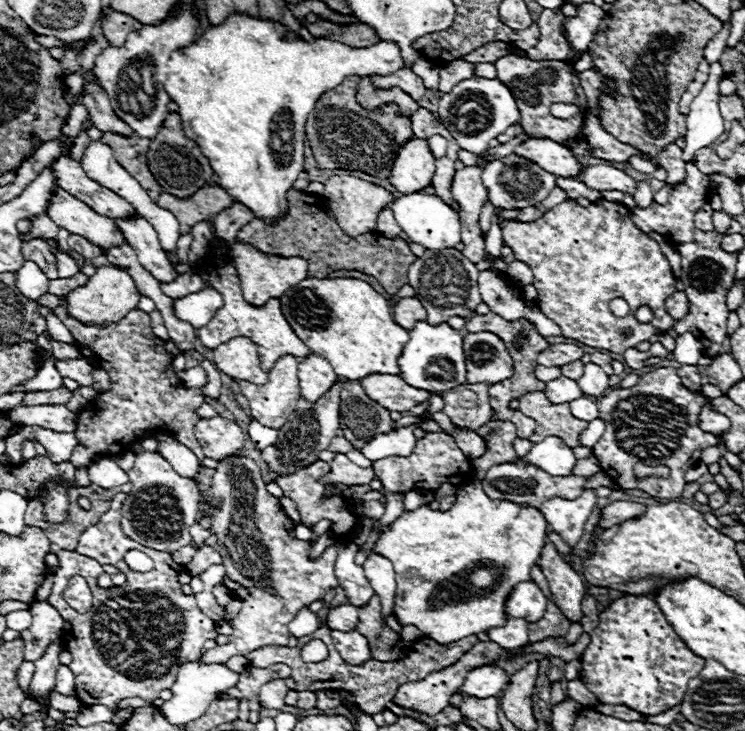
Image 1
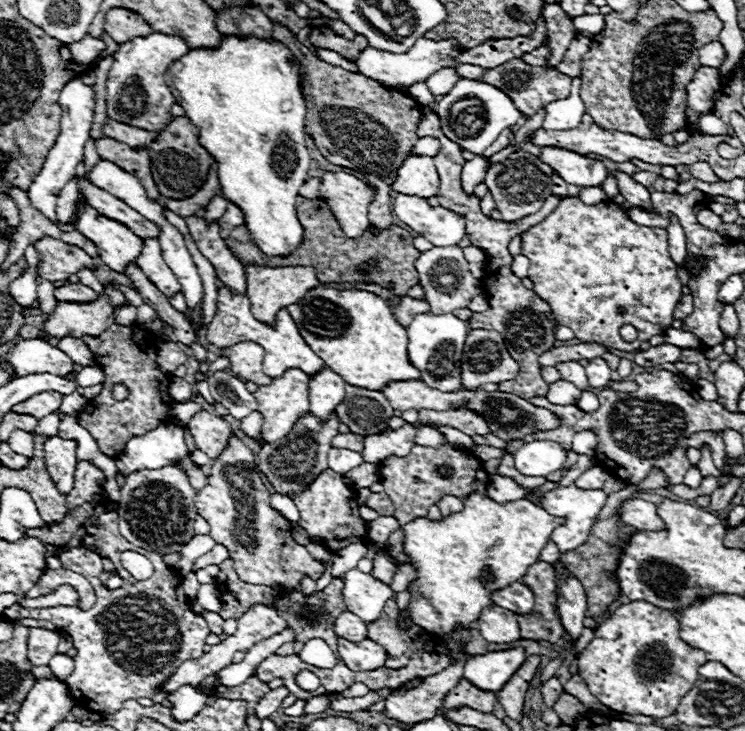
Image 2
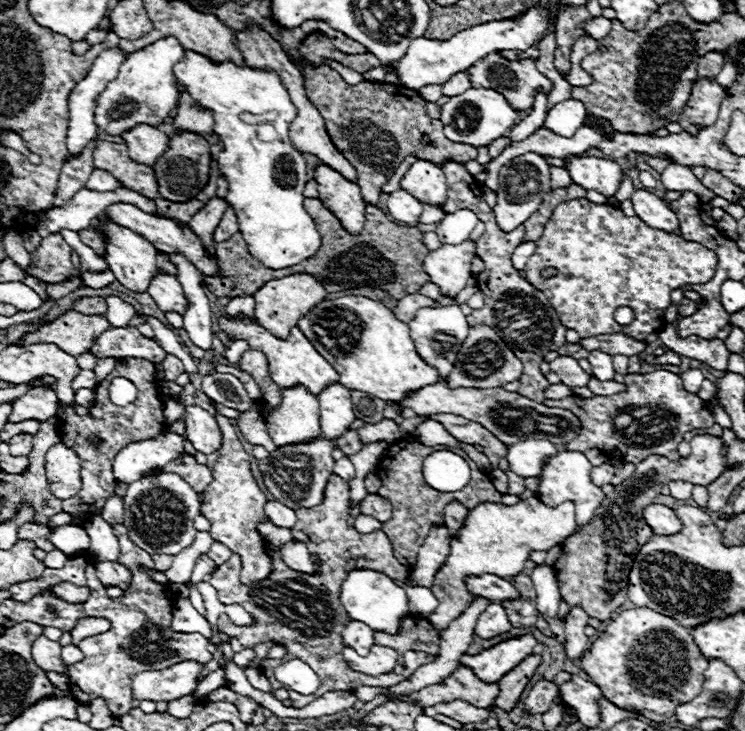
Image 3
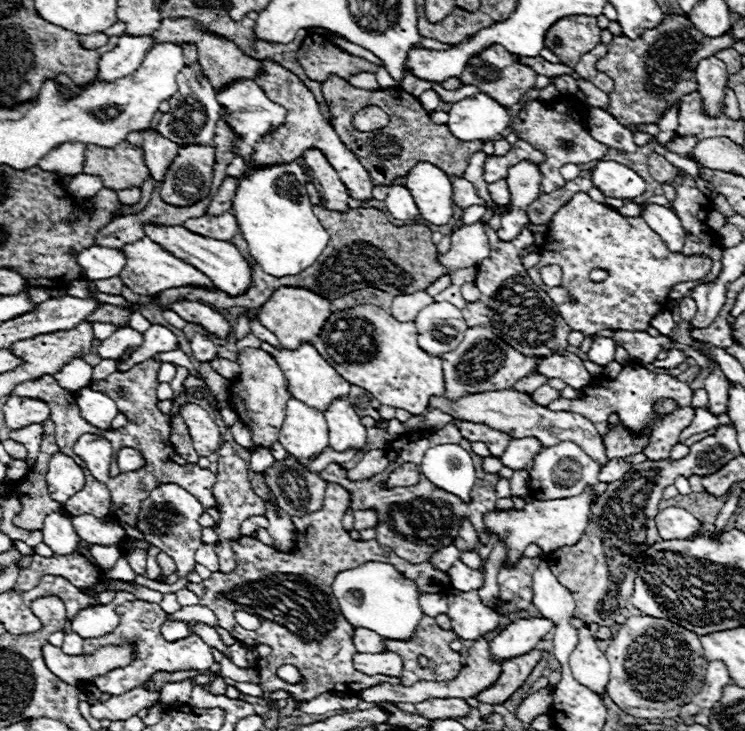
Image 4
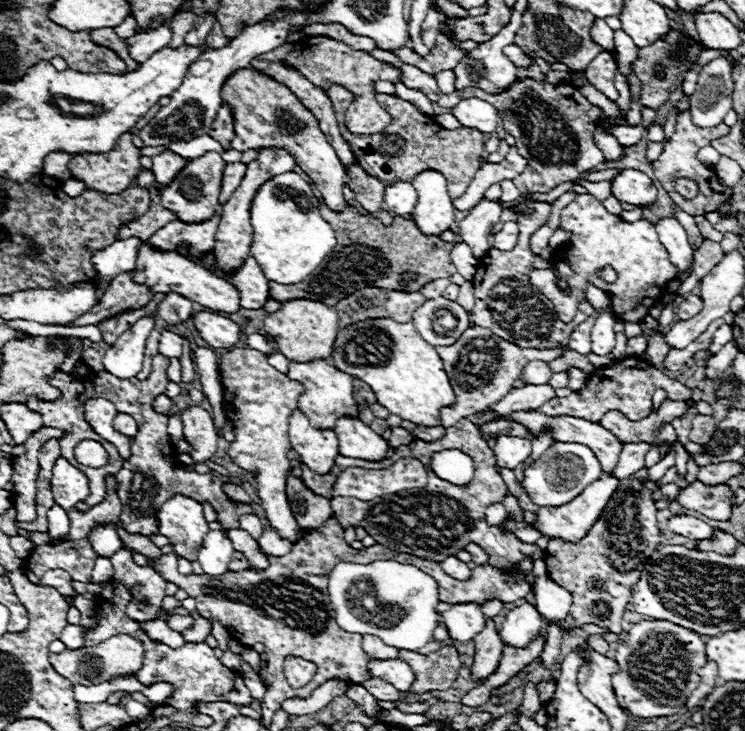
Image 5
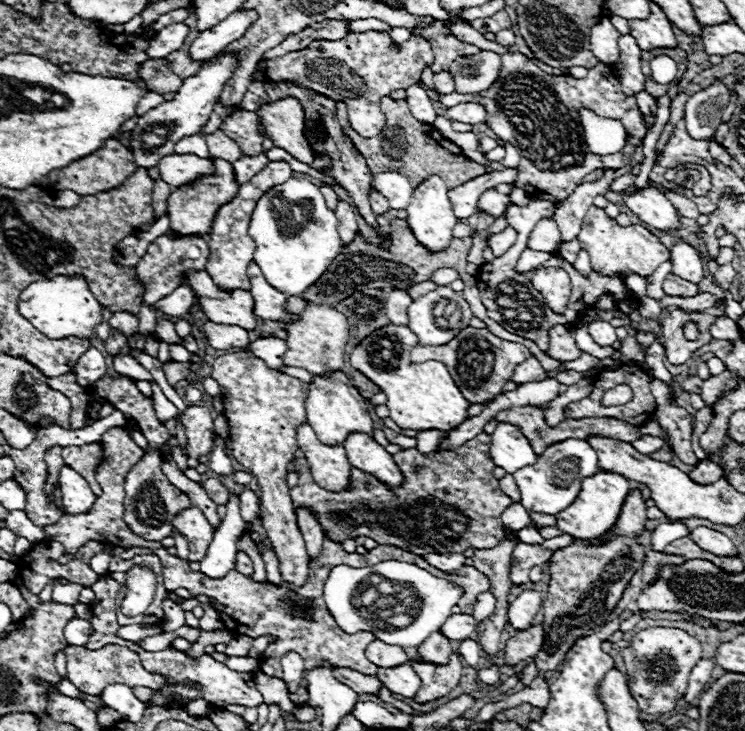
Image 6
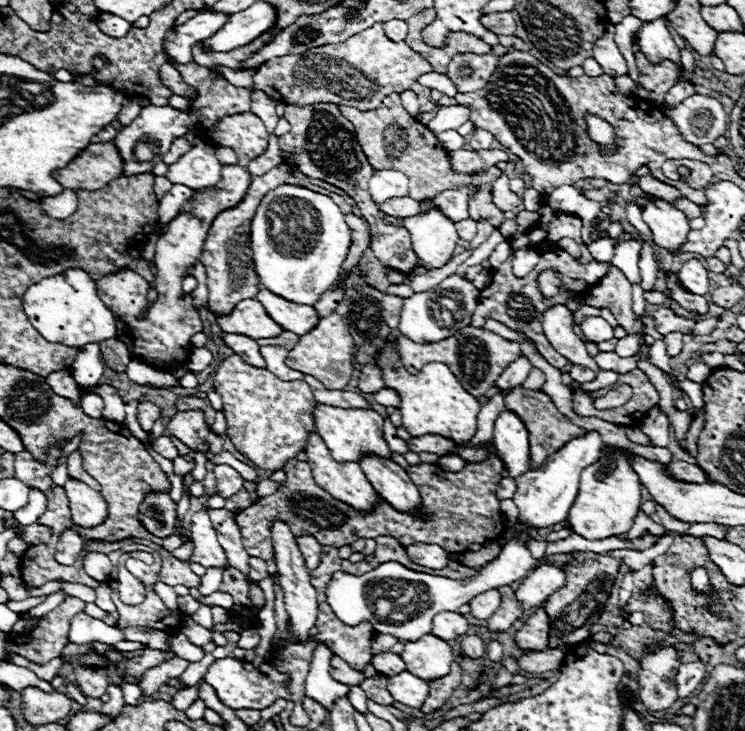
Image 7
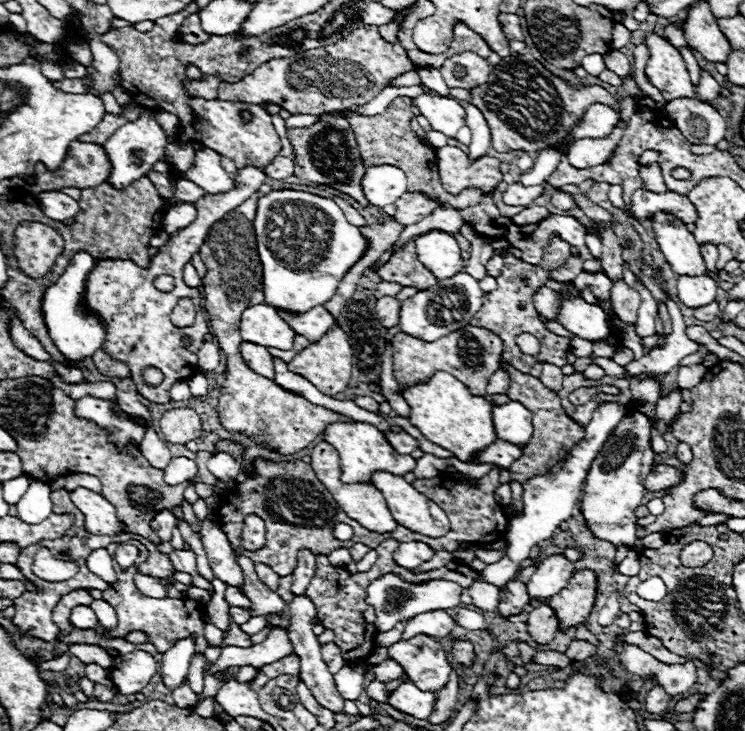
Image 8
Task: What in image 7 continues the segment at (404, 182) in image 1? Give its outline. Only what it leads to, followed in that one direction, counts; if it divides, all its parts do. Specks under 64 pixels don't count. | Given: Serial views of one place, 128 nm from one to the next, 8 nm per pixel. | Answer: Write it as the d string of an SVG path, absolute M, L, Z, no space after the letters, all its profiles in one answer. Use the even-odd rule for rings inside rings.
M426 206L416 216L402 218L402 224L410 232L414 252L426 266L442 268L450 260L458 234L454 222L440 214L438 208Z

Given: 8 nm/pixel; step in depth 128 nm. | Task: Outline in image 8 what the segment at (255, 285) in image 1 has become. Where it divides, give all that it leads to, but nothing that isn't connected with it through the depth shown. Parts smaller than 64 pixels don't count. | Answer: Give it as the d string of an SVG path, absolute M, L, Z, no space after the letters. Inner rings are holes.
M338 324L332 326L332 330L328 330L328 334L324 338L310 344L308 348L298 352L288 362L290 372L296 372L296 374L304 376L306 380L310 380L326 396L334 396L338 392L344 392L344 388L350 382L350 368L352 368L352 346L348 342L348 336L344 334L344 330Z

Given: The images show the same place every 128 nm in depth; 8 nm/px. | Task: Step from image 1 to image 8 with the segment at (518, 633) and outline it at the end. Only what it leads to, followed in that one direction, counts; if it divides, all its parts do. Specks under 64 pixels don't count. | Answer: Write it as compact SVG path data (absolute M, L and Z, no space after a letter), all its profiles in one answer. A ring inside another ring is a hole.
M434 610L434 612L424 612L424 614L418 614L416 618L412 618L404 632L402 632L402 640L408 640L412 638L414 634L426 634L426 636L432 636L432 638L446 638L450 636L450 632L454 630L456 622L454 618L444 612L444 610Z

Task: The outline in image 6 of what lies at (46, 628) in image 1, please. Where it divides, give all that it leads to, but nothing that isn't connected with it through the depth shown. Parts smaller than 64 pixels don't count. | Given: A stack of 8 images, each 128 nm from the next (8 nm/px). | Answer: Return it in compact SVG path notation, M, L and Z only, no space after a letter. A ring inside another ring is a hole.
M106 644L104 648L98 648L98 650L88 650L84 646L66 646L64 652L66 652L66 658L68 658L66 678L88 696L100 694L108 684L114 684L114 682L122 682L122 684L128 684L132 688L134 686L146 686L146 688L152 688L152 690L162 688L164 678L158 676L158 674L146 672L140 664L138 654L130 648L126 648L126 646Z

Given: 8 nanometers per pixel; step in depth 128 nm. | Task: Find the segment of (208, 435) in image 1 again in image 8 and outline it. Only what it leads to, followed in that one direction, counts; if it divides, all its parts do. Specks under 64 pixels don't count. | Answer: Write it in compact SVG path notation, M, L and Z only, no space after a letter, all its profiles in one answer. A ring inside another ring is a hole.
M174 408L168 410L160 418L160 432L164 440L174 444L186 444L190 440L200 438L202 422L200 416L190 408Z

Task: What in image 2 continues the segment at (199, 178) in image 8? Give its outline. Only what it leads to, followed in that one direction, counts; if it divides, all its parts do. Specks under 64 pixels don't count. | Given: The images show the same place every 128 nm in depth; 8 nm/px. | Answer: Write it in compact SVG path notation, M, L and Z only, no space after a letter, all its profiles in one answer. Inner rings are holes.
M108 118L106 124L104 124L104 136L116 138L118 142L124 142L124 144L128 144L128 146L132 146L132 148L148 146L148 144L156 138L156 134L152 134L152 132L140 130L140 128L136 128L136 126L126 126L126 124L122 124L122 122L112 122L110 118Z

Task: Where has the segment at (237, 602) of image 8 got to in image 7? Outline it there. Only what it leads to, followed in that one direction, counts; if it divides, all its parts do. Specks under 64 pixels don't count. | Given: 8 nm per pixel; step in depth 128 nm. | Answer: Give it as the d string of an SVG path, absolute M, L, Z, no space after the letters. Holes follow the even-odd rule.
M214 592L212 596L202 596L202 598L198 598L198 602L204 606L210 606L210 608L220 606L226 610L228 610L228 606L232 606L232 598L228 594L222 594L222 592Z

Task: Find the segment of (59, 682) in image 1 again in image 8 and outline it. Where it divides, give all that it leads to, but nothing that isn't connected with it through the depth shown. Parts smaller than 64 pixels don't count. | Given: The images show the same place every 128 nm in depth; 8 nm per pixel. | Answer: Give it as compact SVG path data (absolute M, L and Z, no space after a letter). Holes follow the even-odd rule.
M76 606L76 608L72 608L70 622L76 628L80 628L80 630L94 630L98 626L98 618L96 618L96 614L88 606Z

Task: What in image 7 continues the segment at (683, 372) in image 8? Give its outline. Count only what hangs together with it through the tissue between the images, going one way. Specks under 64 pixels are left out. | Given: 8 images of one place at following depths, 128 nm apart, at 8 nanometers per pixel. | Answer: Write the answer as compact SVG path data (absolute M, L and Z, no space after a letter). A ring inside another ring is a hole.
M695 362L688 368L688 374L686 376L690 378L690 381L703 384L711 373L712 369L707 365Z

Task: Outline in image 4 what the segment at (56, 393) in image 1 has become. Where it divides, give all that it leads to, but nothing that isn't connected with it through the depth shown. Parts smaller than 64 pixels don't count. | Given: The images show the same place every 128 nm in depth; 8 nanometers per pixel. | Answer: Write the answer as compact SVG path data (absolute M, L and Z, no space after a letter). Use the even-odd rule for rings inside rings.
M10 396L4 404L4 420L10 430L18 430L28 424L40 424L46 418L50 418L50 408L38 398Z

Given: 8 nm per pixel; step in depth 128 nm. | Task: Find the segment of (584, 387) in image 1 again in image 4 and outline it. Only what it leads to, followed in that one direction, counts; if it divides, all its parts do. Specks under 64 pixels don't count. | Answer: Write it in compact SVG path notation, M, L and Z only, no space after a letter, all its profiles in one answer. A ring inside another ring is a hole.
M596 338L588 352L588 360L598 366L606 366L614 360L614 348L616 344L612 338Z

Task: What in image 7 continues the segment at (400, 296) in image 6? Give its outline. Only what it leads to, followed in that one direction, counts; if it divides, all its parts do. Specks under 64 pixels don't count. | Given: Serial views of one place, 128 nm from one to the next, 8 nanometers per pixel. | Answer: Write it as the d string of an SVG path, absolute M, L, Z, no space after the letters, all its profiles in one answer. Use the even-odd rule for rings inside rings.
M386 294L384 296L382 314L384 314L384 322L388 322L390 328L398 328L398 324L400 324L402 302L404 302L404 298L400 298L400 296L394 296L394 294Z

